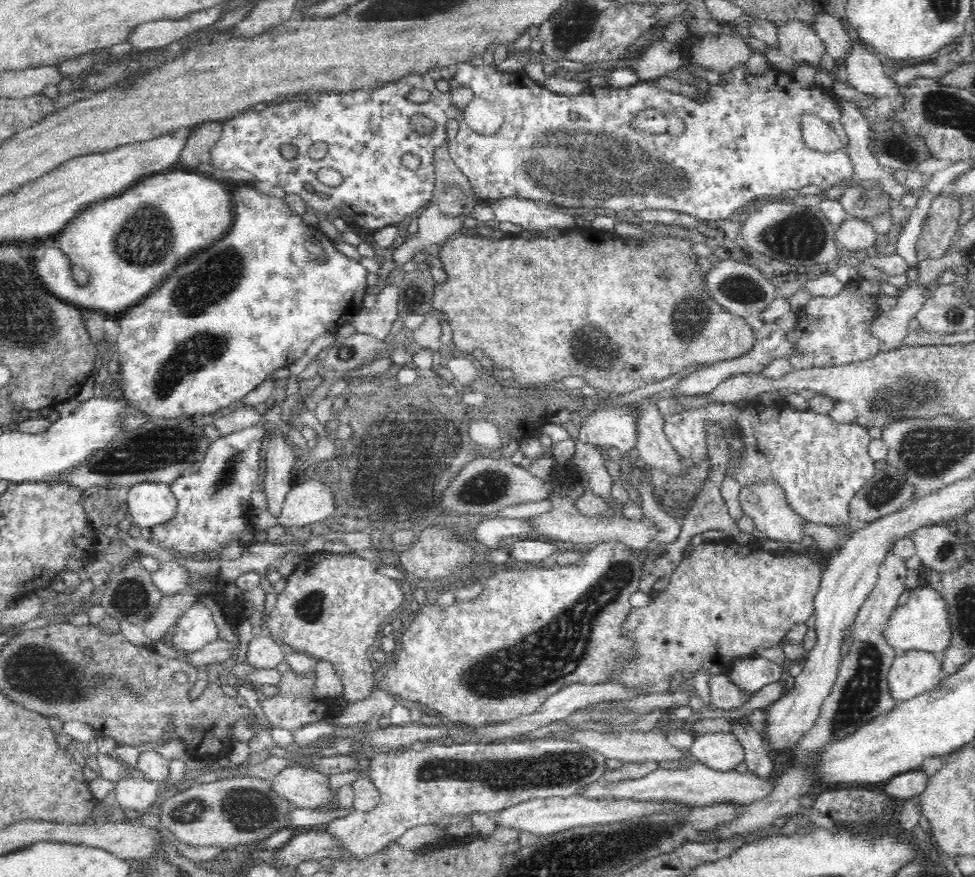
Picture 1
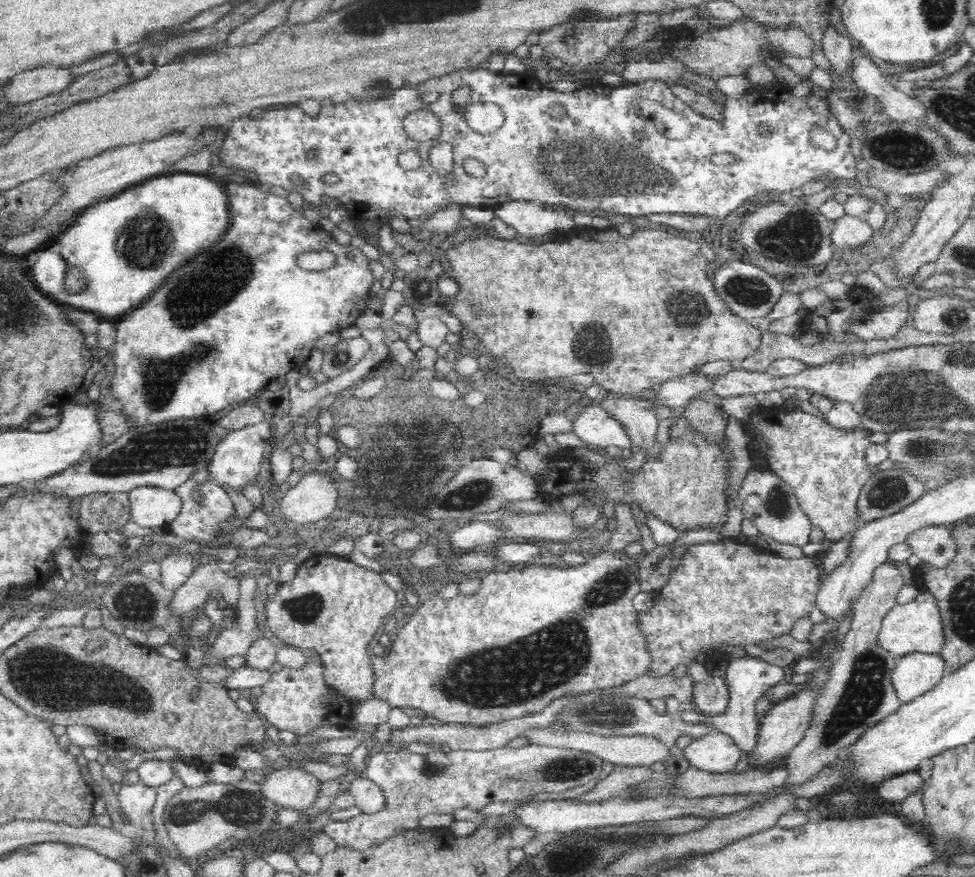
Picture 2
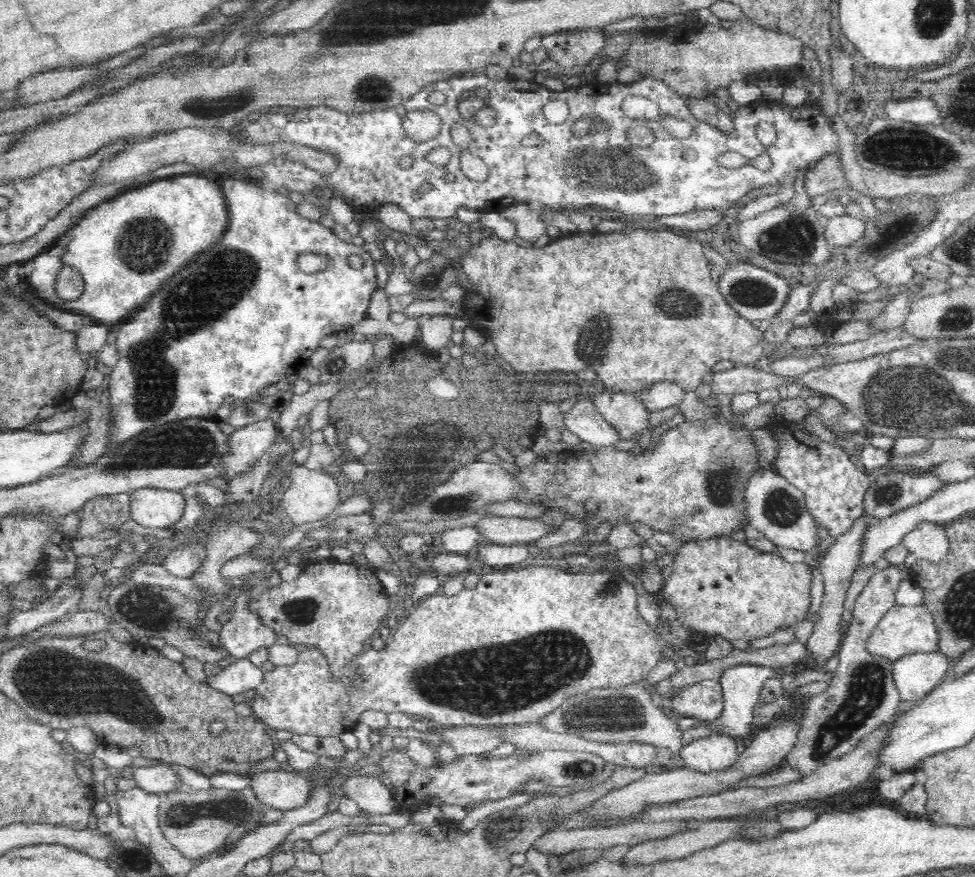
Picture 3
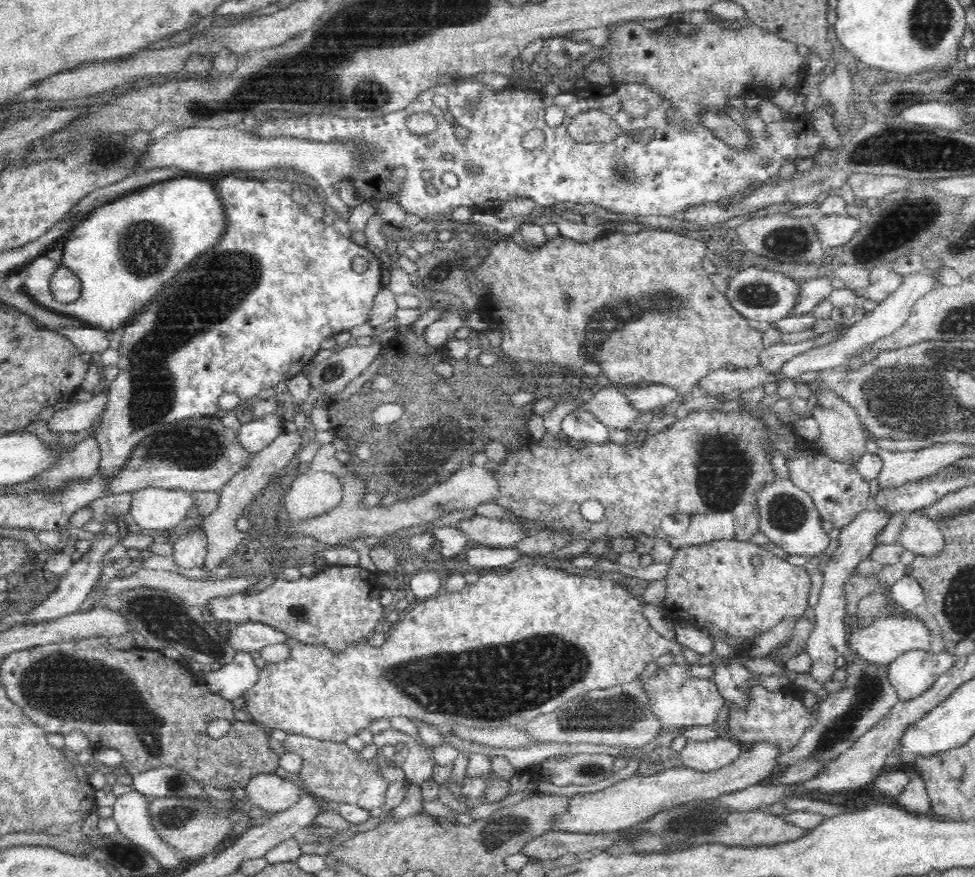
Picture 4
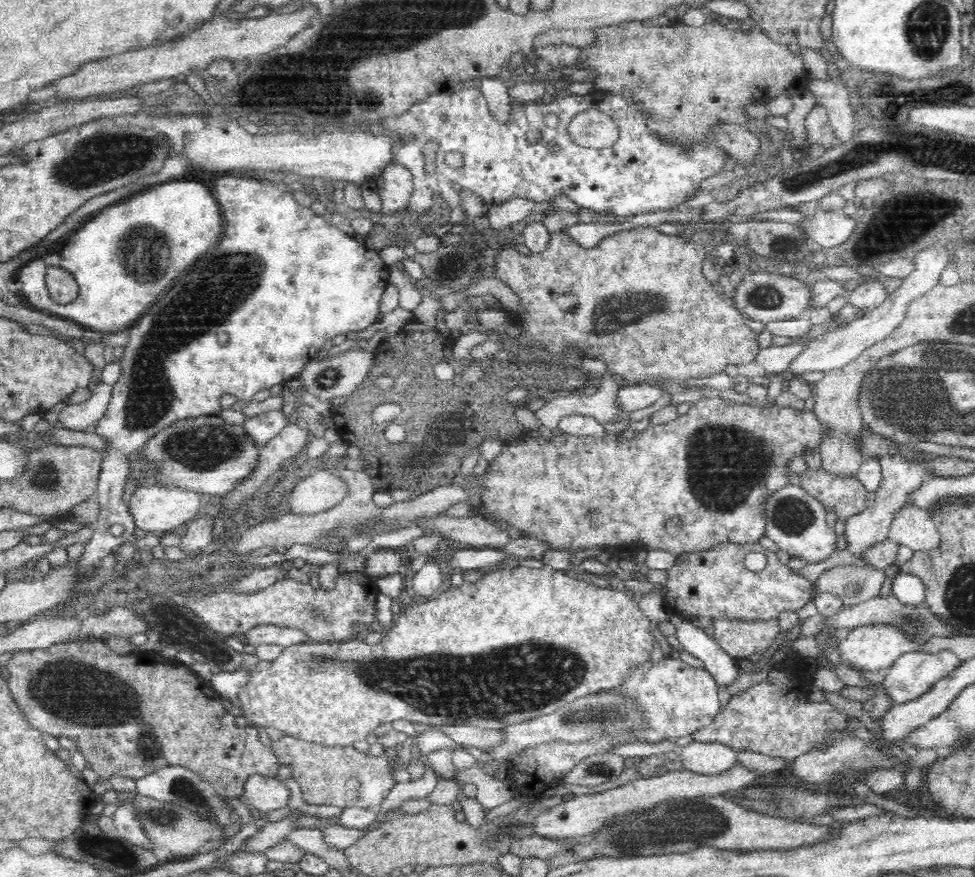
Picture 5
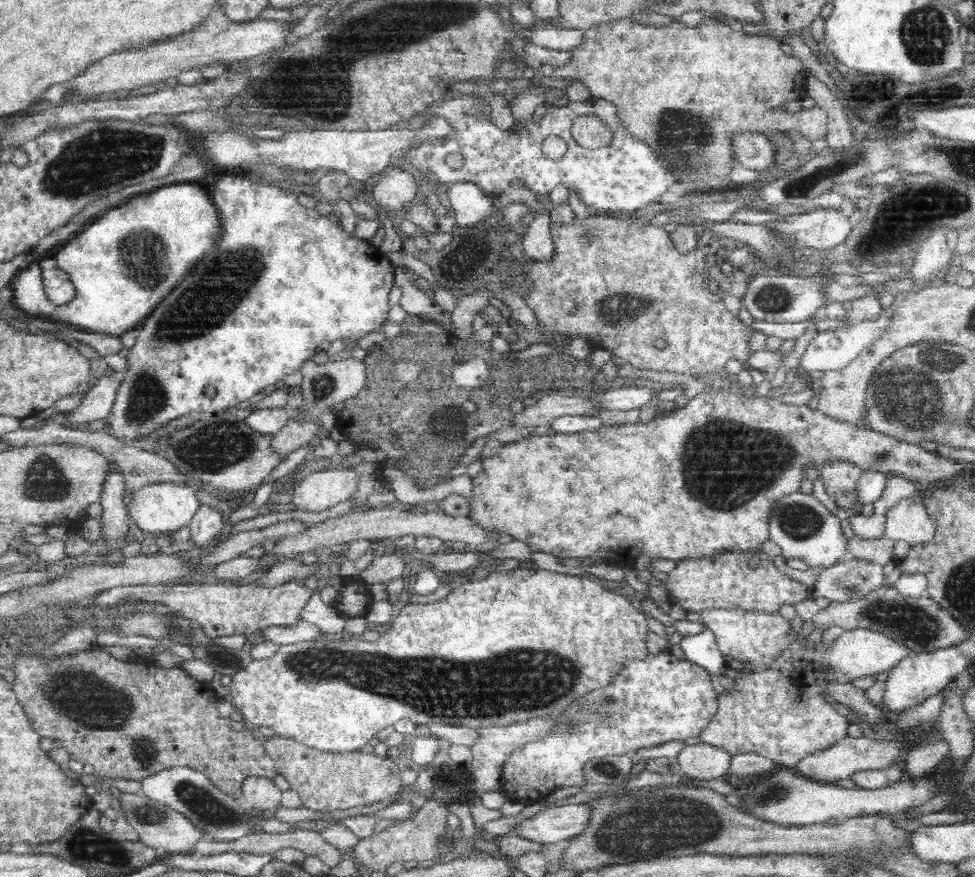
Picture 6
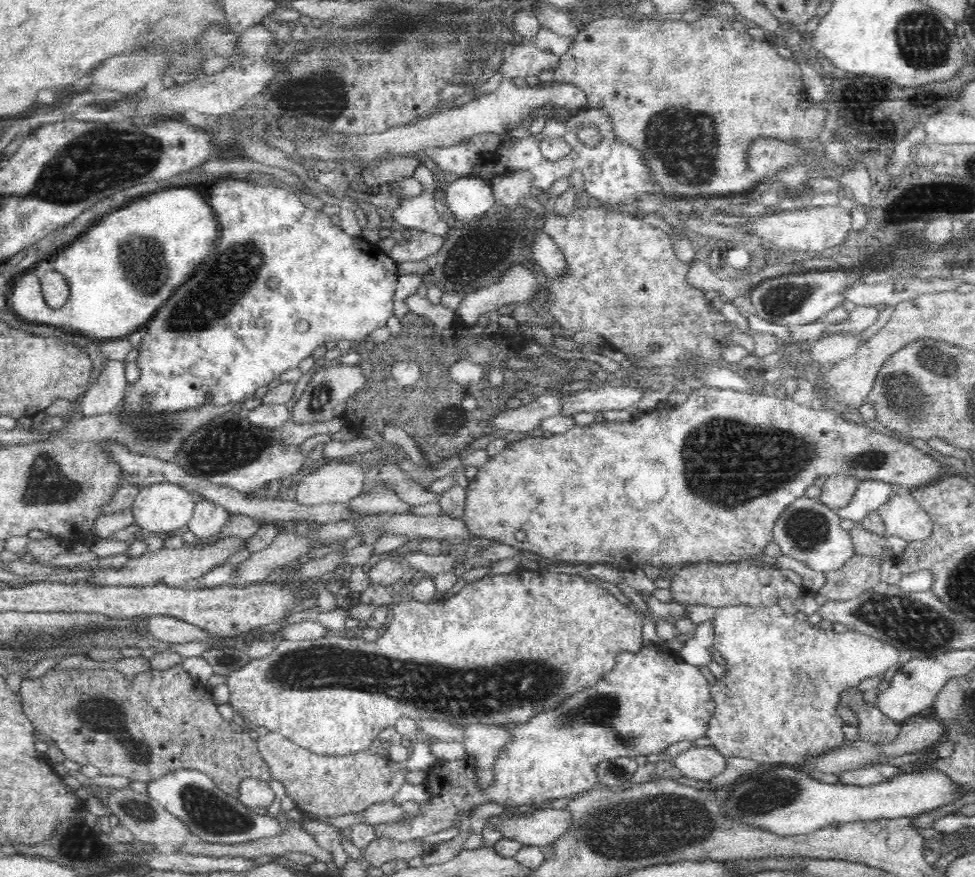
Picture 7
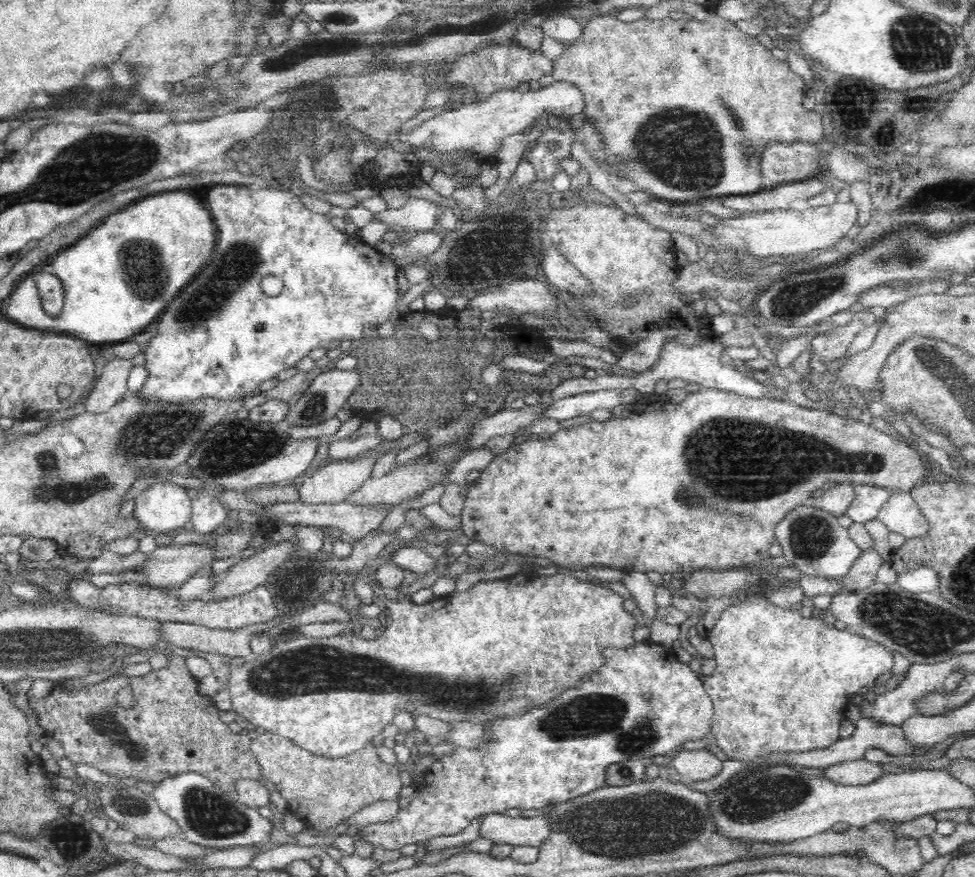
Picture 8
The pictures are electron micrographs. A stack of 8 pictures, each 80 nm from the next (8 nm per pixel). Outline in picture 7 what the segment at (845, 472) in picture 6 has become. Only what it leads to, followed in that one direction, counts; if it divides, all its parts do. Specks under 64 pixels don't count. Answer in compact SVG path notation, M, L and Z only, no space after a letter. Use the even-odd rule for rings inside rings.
M828 477L816 500L830 510L838 512L852 500L858 483L852 477Z

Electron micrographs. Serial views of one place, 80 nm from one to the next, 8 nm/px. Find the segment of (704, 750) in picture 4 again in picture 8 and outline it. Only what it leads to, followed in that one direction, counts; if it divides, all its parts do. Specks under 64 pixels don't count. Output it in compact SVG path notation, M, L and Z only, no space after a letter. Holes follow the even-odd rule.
M679 750L670 764L681 777L693 781L714 778L723 767L723 762L710 751Z

